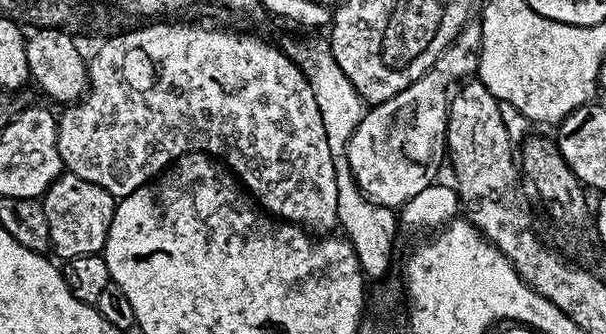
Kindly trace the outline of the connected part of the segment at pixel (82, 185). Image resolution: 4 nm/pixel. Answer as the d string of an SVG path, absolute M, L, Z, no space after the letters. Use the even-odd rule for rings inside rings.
M62 172L46 188L40 204L43 212L47 212L51 250L54 255L58 254L58 259L101 254L104 251L115 211L115 199L112 194L99 188L99 184L91 184L91 180L83 180L83 176Z

